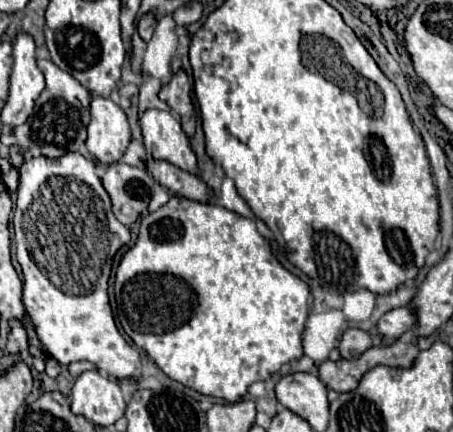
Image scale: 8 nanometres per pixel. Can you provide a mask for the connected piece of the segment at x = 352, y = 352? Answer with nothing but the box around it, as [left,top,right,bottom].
[339,329,373,359]

